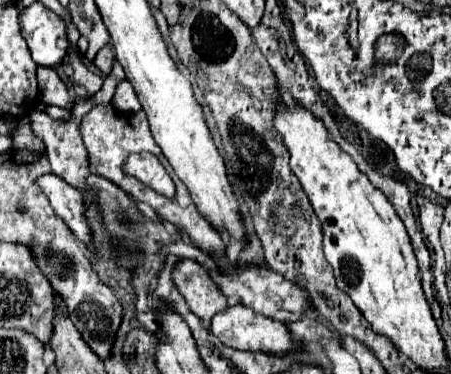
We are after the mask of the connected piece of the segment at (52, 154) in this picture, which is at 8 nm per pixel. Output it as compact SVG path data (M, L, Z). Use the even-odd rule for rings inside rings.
M103 87L97 95L93 95L93 97L87 99L87 101L77 97L75 107L73 107L73 111L71 111L73 117L71 117L69 121L65 121L65 123L57 123L57 121L53 121L47 113L41 113L41 111L31 111L31 113L29 113L33 133L35 133L39 139L43 139L43 143L45 143L45 153L47 153L47 159L49 159L49 163L51 163L51 167L53 167L53 173L55 173L57 177L61 177L65 183L69 183L71 187L79 189L79 191L83 191L83 189L87 187L85 179L91 175L87 151L85 151L85 147L83 147L83 143L81 143L81 135L79 135L79 119L81 119L93 105L103 103L103 101L107 103L107 101L111 99L111 93L113 93L113 91L109 91L109 87Z

